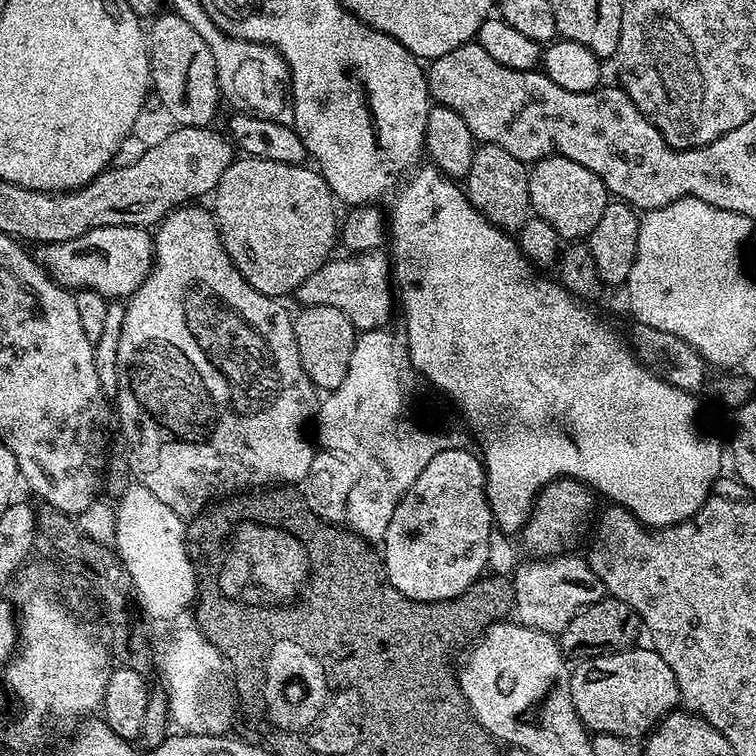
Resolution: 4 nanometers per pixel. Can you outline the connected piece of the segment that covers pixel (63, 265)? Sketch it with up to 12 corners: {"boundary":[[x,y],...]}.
{"boundary":[[102,226],[45,244],[62,287],[127,298],[150,274],[154,236]]}

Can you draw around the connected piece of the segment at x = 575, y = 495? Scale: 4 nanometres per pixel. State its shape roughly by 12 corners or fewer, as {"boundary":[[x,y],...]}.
{"boundary":[[568,477],[542,488],[520,532],[551,558],[591,525],[595,493]]}

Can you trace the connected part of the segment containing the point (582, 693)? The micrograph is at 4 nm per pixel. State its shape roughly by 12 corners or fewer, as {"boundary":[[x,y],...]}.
{"boundary":[[655,648],[579,661],[589,733],[640,738],[681,703]]}

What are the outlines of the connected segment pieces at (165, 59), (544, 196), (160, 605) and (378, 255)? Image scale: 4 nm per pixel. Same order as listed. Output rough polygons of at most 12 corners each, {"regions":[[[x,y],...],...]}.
{"regions":[[[171,10],[151,24],[150,84],[181,128],[222,105],[210,46]],[[565,156],[535,161],[531,211],[564,242],[589,236],[610,203],[602,178]],[[136,485],[115,549],[141,611],[173,621],[194,582],[178,516]],[[389,257],[330,258],[296,288],[304,306],[334,306],[360,332],[394,312]]]}

